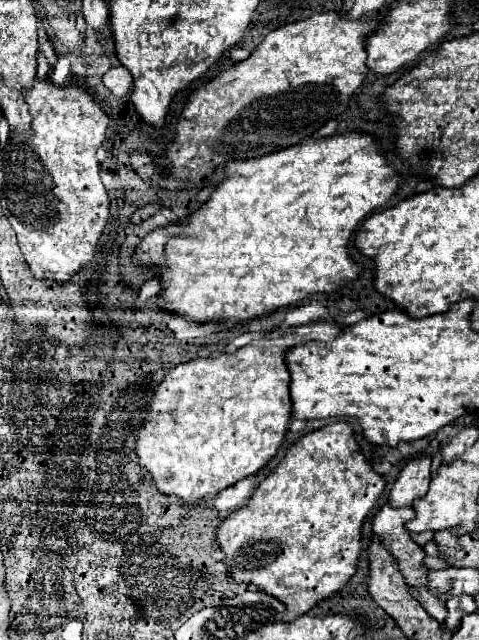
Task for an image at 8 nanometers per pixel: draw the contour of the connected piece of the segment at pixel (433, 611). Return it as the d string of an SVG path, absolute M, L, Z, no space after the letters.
M410 588L410 592L412 592L412 596L416 598L420 604L422 604L423 608L430 614L430 616L436 616L438 618L438 622L443 624L447 615L446 608L444 606L440 606L440 602L434 594L430 594L430 592L426 592L426 590L420 590L416 588Z

